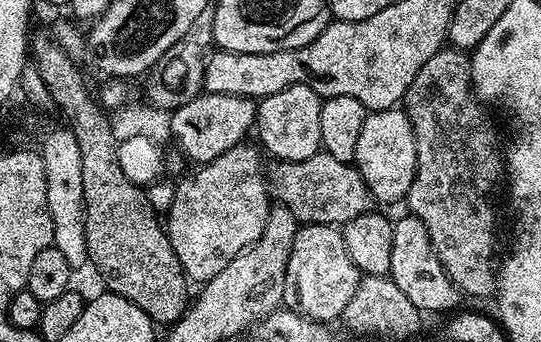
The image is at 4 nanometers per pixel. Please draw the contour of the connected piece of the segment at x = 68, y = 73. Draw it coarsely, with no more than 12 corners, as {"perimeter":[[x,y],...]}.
{"perimeter":[[54,35],[29,60],[81,154],[90,263],[159,326],[189,281],[120,137]]}

